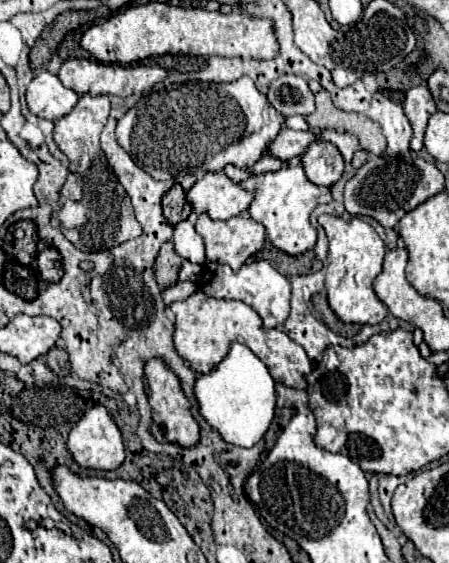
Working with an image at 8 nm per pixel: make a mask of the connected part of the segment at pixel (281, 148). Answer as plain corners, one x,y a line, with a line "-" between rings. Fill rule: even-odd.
282,128
282,132
276,136
274,144
270,144
270,154
278,156
280,160
290,160
294,156
302,156
310,144
318,140
318,134
314,130
308,132
294,132
290,128

